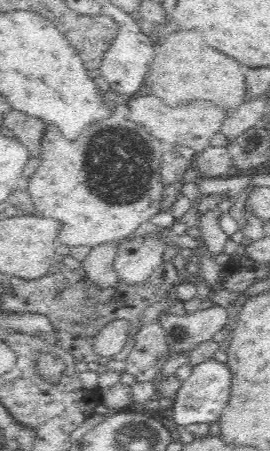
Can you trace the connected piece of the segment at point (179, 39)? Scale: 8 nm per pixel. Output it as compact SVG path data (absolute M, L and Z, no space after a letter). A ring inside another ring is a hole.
M181 30L177 34L171 34L159 46L149 70L149 94L161 98L165 104L173 108L179 104L187 104L191 100L209 100L229 111L244 102L245 76L237 60L231 60L229 56L205 44L201 30ZM165 88L169 88L167 96Z

